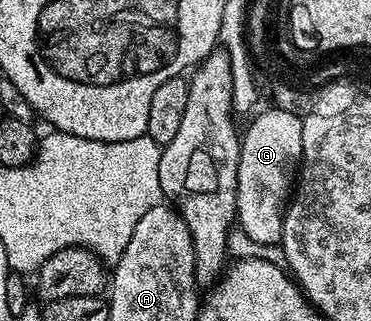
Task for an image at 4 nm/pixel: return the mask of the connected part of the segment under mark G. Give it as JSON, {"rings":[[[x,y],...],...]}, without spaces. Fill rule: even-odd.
{"rings":[[[264,111],[250,118],[250,127],[241,135],[238,147],[236,188],[237,229],[258,244],[279,245],[284,216],[302,160],[302,118],[288,111]]]}

